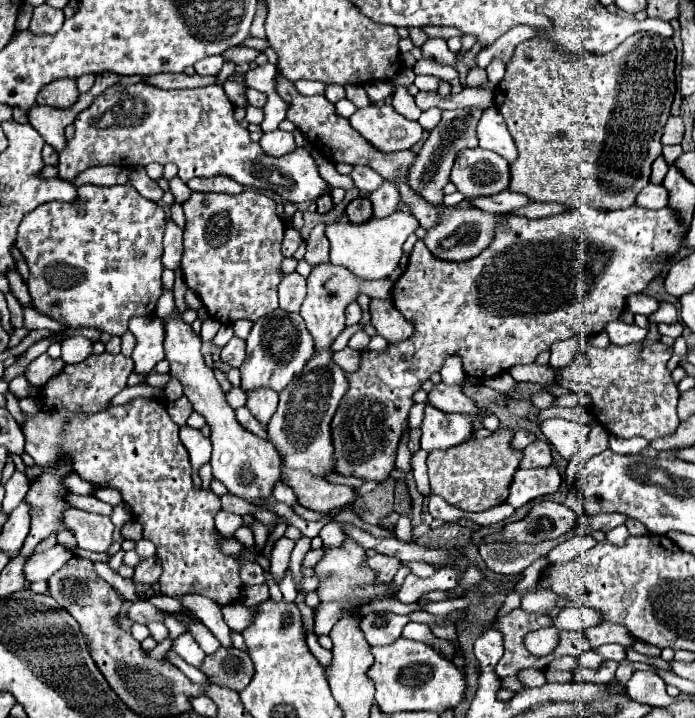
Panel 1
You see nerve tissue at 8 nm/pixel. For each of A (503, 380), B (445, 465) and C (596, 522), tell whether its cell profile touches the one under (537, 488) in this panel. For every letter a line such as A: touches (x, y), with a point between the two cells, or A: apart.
A: apart
B: touches (510, 483)
C: apart

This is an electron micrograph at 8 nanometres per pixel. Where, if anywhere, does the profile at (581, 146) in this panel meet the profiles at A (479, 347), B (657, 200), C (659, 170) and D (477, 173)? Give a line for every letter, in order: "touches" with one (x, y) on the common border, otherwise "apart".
A: touches (601, 209)
B: touches (640, 191)
C: touches (651, 166)
D: touches (510, 177)

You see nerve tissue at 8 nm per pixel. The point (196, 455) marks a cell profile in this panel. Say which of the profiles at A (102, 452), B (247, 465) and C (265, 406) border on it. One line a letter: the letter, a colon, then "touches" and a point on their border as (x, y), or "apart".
A: touches (187, 451)
B: touches (212, 449)
C: apart

